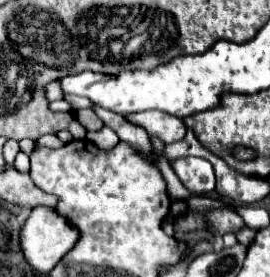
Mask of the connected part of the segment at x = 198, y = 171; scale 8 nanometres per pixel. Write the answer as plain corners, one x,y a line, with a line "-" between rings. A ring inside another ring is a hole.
179,157
169,161
181,183
193,193
211,193
215,187
215,175
209,161
199,157

